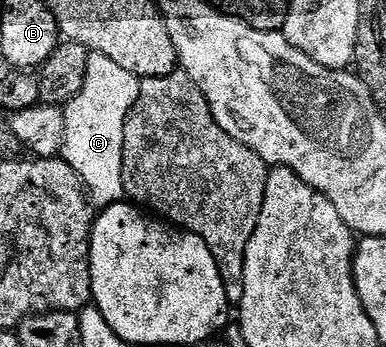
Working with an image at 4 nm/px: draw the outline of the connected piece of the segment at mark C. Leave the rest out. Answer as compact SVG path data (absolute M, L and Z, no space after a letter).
M89 52L86 76L80 87L82 91L74 101L77 117L76 120L71 120L70 128L66 130L65 146L59 150L58 155L66 164L70 164L76 169L83 184L89 189L91 198L99 204L102 202L102 205L121 202L124 197L122 193L124 191L124 155L128 137L127 123L134 107L136 106L136 111L142 99L139 92L141 89L143 91L144 87L143 84L141 87L139 83L142 83L139 76L114 59L108 58L105 52Z

